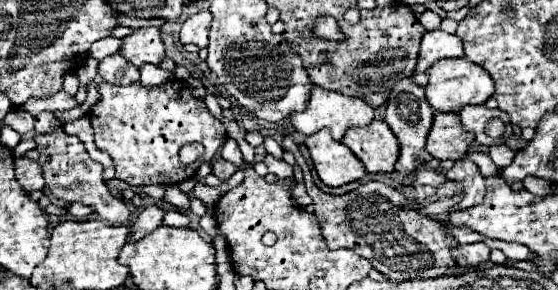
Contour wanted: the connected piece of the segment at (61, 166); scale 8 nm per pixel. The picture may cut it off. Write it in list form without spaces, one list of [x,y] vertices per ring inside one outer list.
[[[56,127],[52,133],[44,133],[44,135],[38,133],[34,141],[36,141],[36,149],[40,151],[38,163],[44,171],[46,185],[54,197],[70,203],[78,201],[82,205],[88,205],[100,219],[108,221],[110,225],[124,225],[128,221],[130,217],[128,207],[124,205],[122,199],[116,199],[110,195],[106,181],[102,177],[104,167],[98,161],[90,159],[84,143],[78,137],[64,133],[62,127]]]

